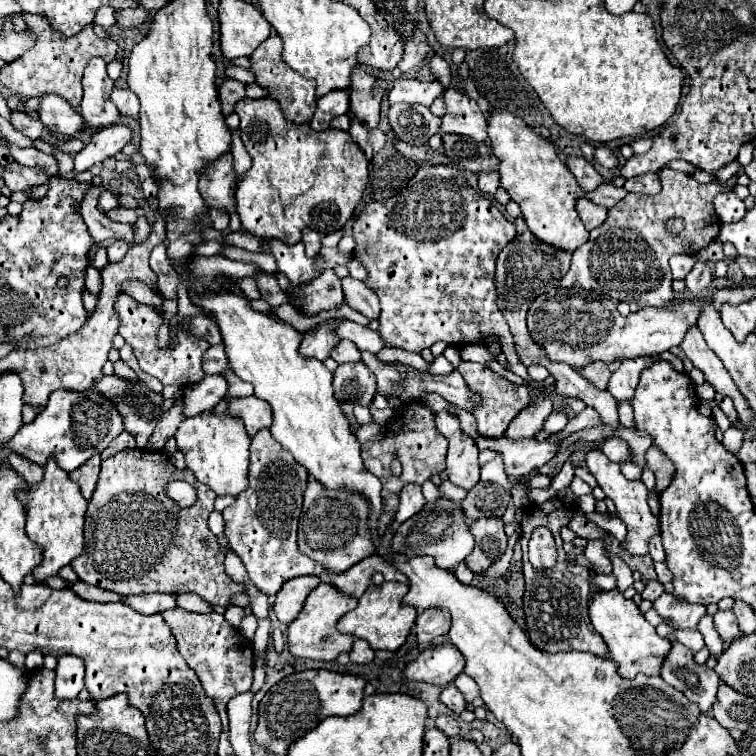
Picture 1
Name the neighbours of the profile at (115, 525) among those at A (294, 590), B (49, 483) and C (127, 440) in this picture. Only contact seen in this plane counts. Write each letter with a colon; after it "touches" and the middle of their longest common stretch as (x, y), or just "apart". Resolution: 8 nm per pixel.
A: apart
B: touches (84, 534)
C: touches (118, 452)

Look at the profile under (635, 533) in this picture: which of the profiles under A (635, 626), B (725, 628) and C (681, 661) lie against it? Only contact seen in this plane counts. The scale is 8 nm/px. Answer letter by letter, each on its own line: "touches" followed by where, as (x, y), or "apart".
A: apart
B: apart
C: apart

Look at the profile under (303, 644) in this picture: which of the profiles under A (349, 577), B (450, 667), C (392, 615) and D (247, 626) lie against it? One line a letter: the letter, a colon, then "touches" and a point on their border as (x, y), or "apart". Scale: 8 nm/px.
A: touches (343, 591)
B: apart
C: touches (341, 617)
D: apart

